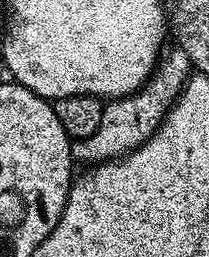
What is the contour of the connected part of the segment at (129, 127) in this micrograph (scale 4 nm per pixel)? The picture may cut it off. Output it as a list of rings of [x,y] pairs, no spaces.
[[[182,55],[171,57],[162,66],[163,78],[148,80],[147,84],[138,93],[118,99],[111,99],[103,106],[101,115],[101,127],[93,131],[87,139],[71,142],[71,155],[76,162],[80,161],[80,166],[90,167],[98,165],[101,161],[114,161],[117,157],[123,157],[127,153],[132,153],[138,145],[143,145],[157,126],[166,117],[167,112],[175,103],[175,98],[179,96],[184,85],[187,83],[189,70],[192,68],[191,60]]]

